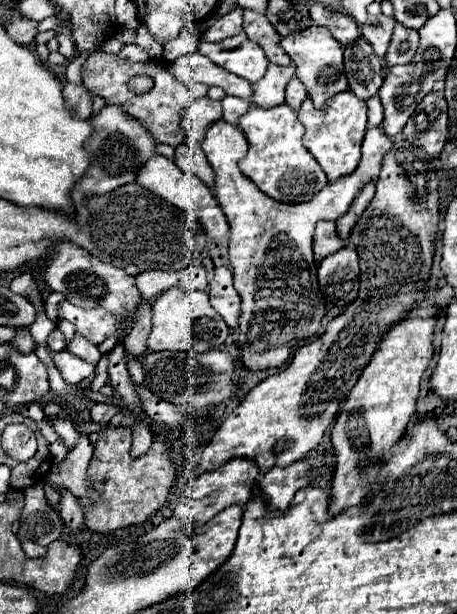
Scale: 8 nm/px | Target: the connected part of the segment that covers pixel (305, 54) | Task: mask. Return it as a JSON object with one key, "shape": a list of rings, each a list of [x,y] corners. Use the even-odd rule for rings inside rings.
{"shape":[[[307,27],[299,33],[291,33],[291,37],[281,39],[281,47],[295,63],[295,69],[297,69],[295,75],[305,85],[317,109],[335,93],[347,91],[347,79],[343,73],[343,49],[325,27]]]}

